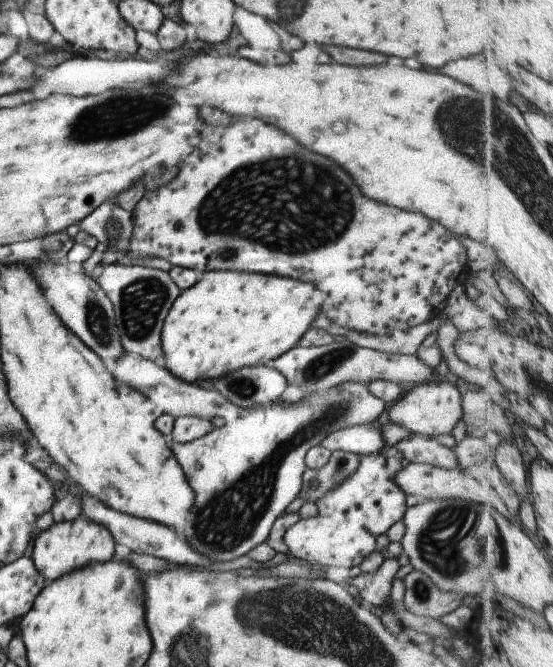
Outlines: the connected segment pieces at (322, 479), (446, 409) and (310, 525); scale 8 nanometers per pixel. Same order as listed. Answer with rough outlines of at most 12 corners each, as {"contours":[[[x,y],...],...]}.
{"contours":[[[332,451],[320,469],[306,470],[298,500],[318,503],[359,468],[360,457]],[[457,381],[418,385],[387,410],[426,437],[458,434]],[[325,515],[296,522],[289,554],[312,566],[359,566],[376,537]]]}

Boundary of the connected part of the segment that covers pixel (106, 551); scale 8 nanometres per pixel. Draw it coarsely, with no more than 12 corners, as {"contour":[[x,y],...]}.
{"contour":[[84,516],[34,542],[48,583],[114,558],[114,540]]}

